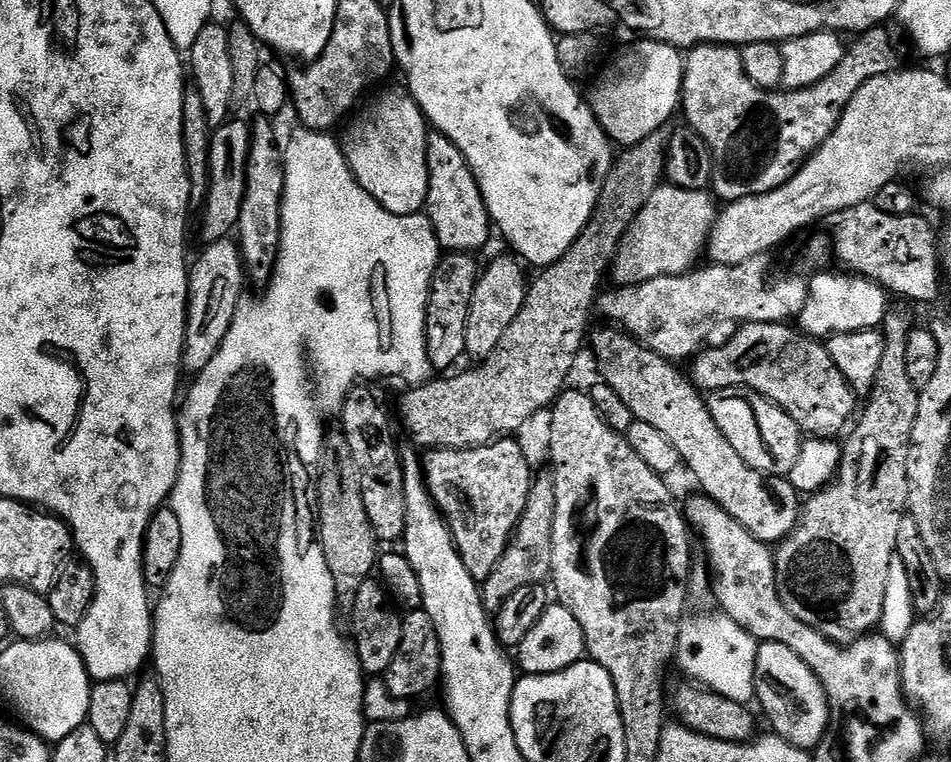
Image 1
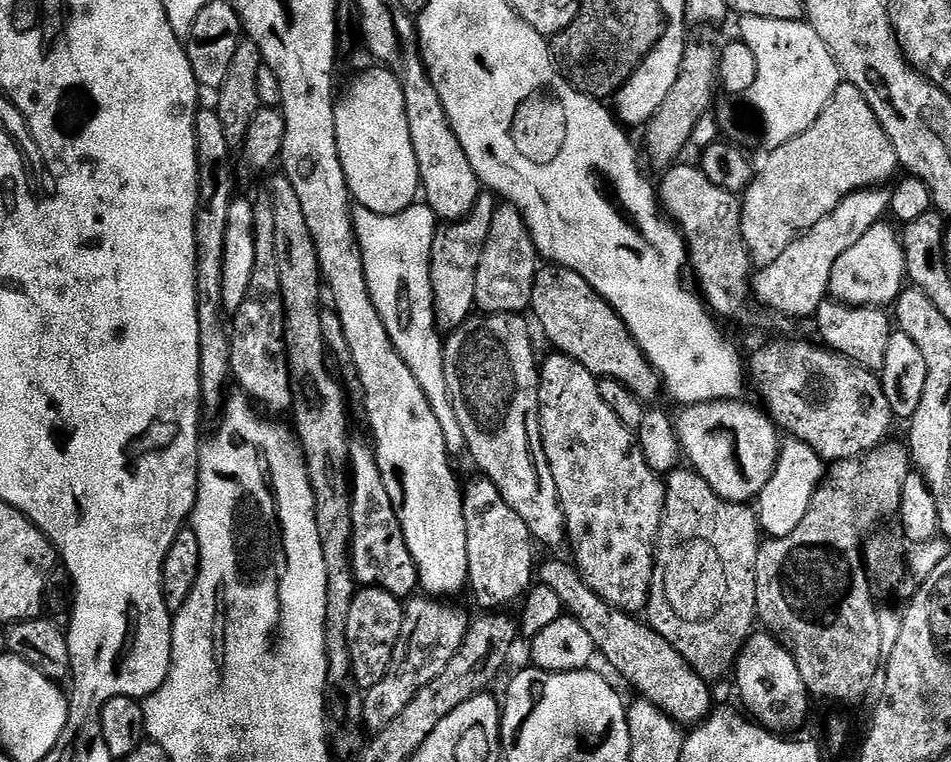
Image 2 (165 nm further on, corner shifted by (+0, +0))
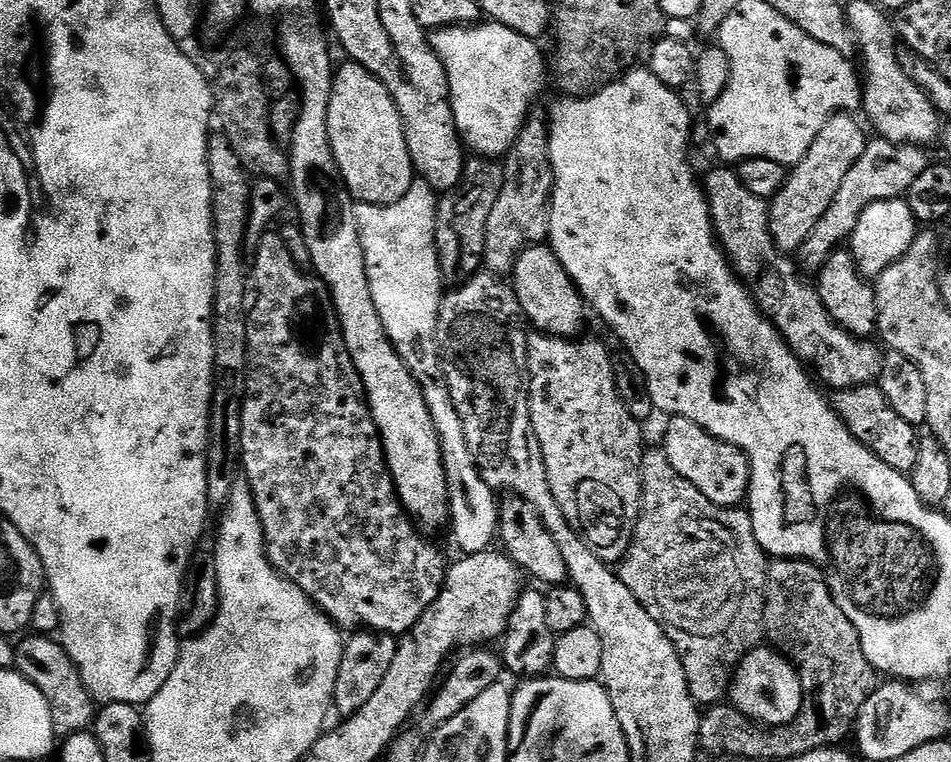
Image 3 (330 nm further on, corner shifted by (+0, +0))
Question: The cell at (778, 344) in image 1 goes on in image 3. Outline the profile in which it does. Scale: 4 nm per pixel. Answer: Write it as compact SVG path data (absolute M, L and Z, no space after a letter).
M875 383L863 384L860 388L846 388L835 393L830 403L840 421L848 427L848 431L860 443L866 445L869 452L874 453L886 466L895 472L911 473L916 465L916 449L918 447L917 429L907 424L886 402L882 390Z

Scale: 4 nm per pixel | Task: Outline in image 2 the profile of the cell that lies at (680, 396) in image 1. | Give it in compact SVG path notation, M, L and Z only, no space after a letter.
M549 263L541 267L534 278L530 305L542 331L548 335L557 353L570 356L597 378L622 382L633 394L645 402L661 395L662 381L652 364L634 342L630 330L612 307L594 291L574 270Z

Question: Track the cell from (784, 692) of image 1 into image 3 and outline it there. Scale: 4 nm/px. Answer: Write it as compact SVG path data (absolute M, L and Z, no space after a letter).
M761 646L746 653L736 666L730 681L730 701L745 721L757 720L757 725L769 729L789 724L806 703L806 697L800 685L800 673L792 661L785 660L779 652L768 646Z

